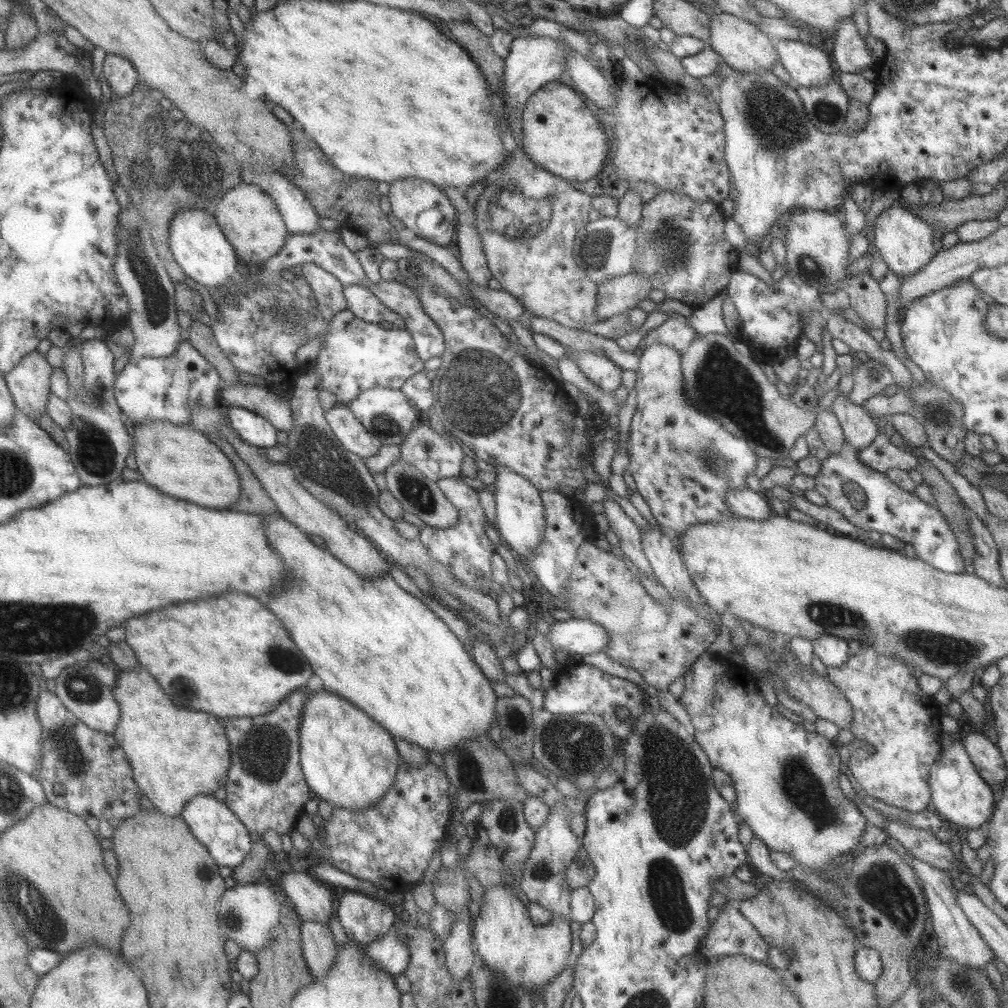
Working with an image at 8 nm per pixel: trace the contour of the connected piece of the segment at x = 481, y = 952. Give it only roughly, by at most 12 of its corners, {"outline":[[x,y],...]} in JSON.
{"outline":[[508,886],[485,889],[475,960],[528,992],[571,957],[570,919],[534,927]]}

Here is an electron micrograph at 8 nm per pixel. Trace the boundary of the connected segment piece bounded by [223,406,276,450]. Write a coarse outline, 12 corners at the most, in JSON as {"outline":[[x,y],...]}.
{"outline":[[223,408],[239,439],[263,450],[276,431],[245,408]]}

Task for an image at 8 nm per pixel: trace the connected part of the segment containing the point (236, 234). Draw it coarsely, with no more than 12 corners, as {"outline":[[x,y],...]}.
{"outline":[[254,184],[228,190],[213,216],[236,257],[258,268],[289,237]]}

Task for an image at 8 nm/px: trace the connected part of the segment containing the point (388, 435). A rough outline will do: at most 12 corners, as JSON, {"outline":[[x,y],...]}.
{"outline":[[400,389],[360,392],[347,406],[382,445],[401,444],[419,410]]}

